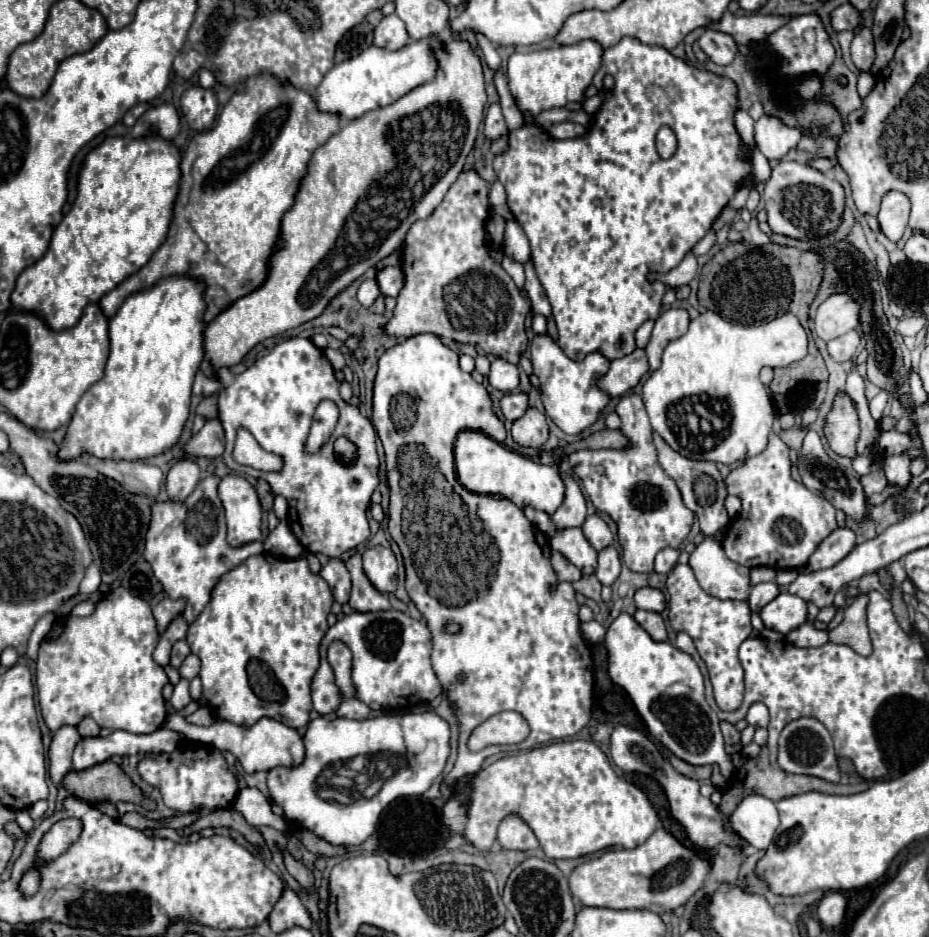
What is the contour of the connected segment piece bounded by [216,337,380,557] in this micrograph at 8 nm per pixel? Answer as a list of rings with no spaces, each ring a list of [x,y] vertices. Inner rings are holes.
[[[294,337],[278,343],[266,357],[260,357],[244,373],[234,375],[228,367],[220,367],[216,377],[222,385],[218,393],[218,417],[226,435],[226,449],[222,455],[226,467],[234,473],[266,479],[272,491],[290,503],[288,523],[304,549],[338,557],[368,541],[370,527],[366,511],[370,507],[370,495],[380,483],[376,431],[372,423],[360,415],[358,407],[342,401],[338,391],[340,383],[334,377],[334,369],[324,353],[312,341]],[[320,393],[324,399],[330,399],[338,405],[340,419],[330,439],[316,453],[308,453],[306,437],[312,425],[314,409],[320,403]],[[238,427],[246,427],[264,451],[280,455],[284,459],[282,469],[264,473],[252,467],[238,467],[230,455],[234,431]],[[340,435],[346,435],[350,441],[354,441],[358,449],[358,459],[354,465],[342,465],[334,455],[332,445]]]

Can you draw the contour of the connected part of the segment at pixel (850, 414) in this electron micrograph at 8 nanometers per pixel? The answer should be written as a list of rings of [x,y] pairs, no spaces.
[[[840,391],[826,415],[824,437],[830,449],[840,457],[856,457],[856,441],[860,437],[860,421],[854,401]]]

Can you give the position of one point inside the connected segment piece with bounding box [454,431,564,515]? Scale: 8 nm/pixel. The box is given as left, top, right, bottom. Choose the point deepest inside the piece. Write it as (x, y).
(484, 466)

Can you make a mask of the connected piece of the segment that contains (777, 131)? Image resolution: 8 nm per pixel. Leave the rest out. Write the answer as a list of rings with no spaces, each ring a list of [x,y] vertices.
[[[762,115],[756,121],[756,143],[768,161],[780,161],[786,149],[796,147],[796,127],[788,127],[780,117]]]

